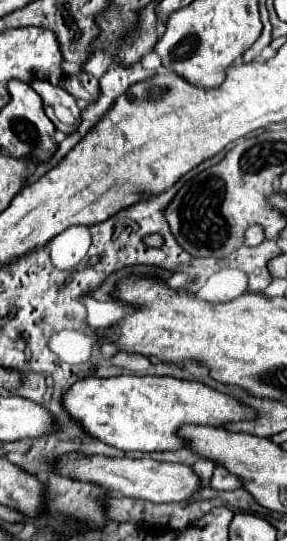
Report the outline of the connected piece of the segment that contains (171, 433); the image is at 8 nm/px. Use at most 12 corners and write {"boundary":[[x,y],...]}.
{"boundary":[[85,377],[61,405],[121,451],[181,449],[185,423],[221,427],[241,403],[203,383]]}

